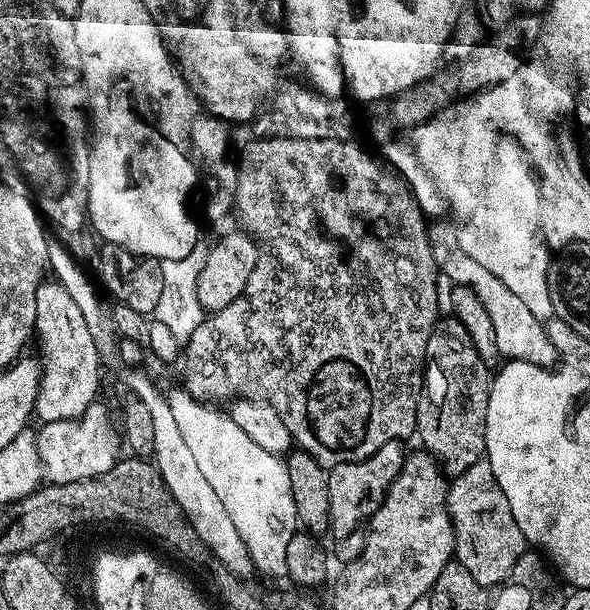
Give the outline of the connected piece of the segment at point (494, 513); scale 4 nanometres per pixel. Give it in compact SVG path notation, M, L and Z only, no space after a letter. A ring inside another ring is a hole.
M486 458L477 460L459 476L450 480L447 489L447 512L451 518L451 528L455 531L454 558L483 587L494 587L509 577L513 565L525 554L525 540L521 529L517 529L517 521L513 521L513 509L509 509L509 501L505 501L505 493L501 493L501 485L497 477L493 477L493 469Z

